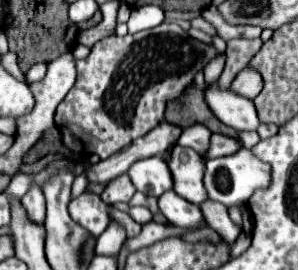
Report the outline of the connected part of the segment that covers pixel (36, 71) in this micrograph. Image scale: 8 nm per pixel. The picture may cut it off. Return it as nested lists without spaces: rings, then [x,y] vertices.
[[[44,62],[34,64],[34,66],[26,72],[26,82],[28,82],[28,84],[34,84],[34,82],[42,80],[42,78],[44,78],[44,74],[46,74],[46,64],[44,64]]]

